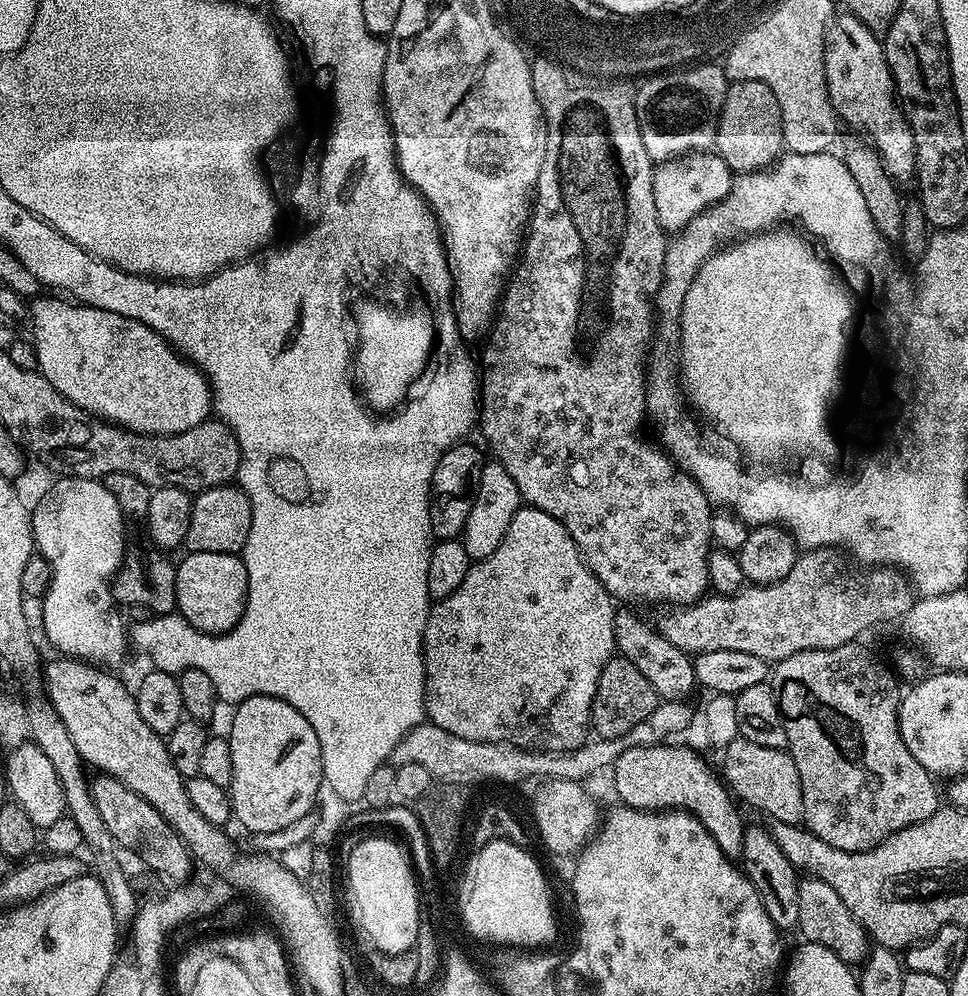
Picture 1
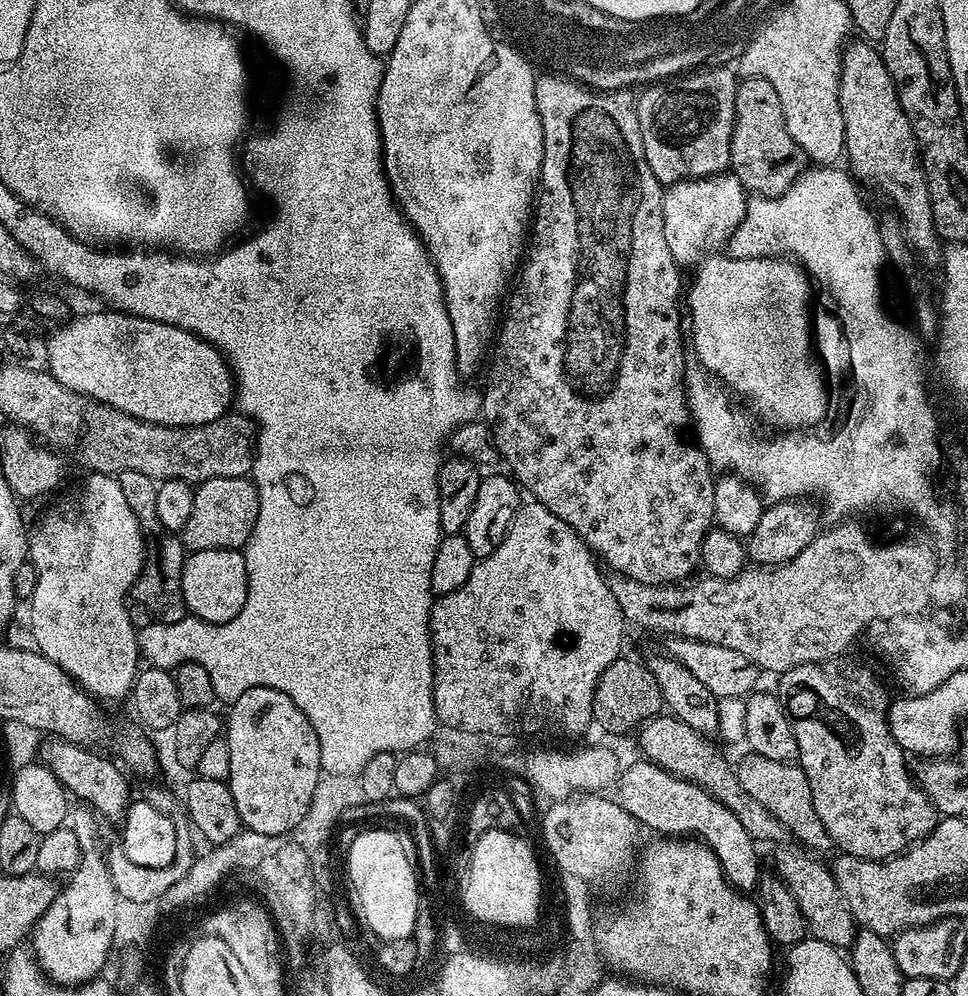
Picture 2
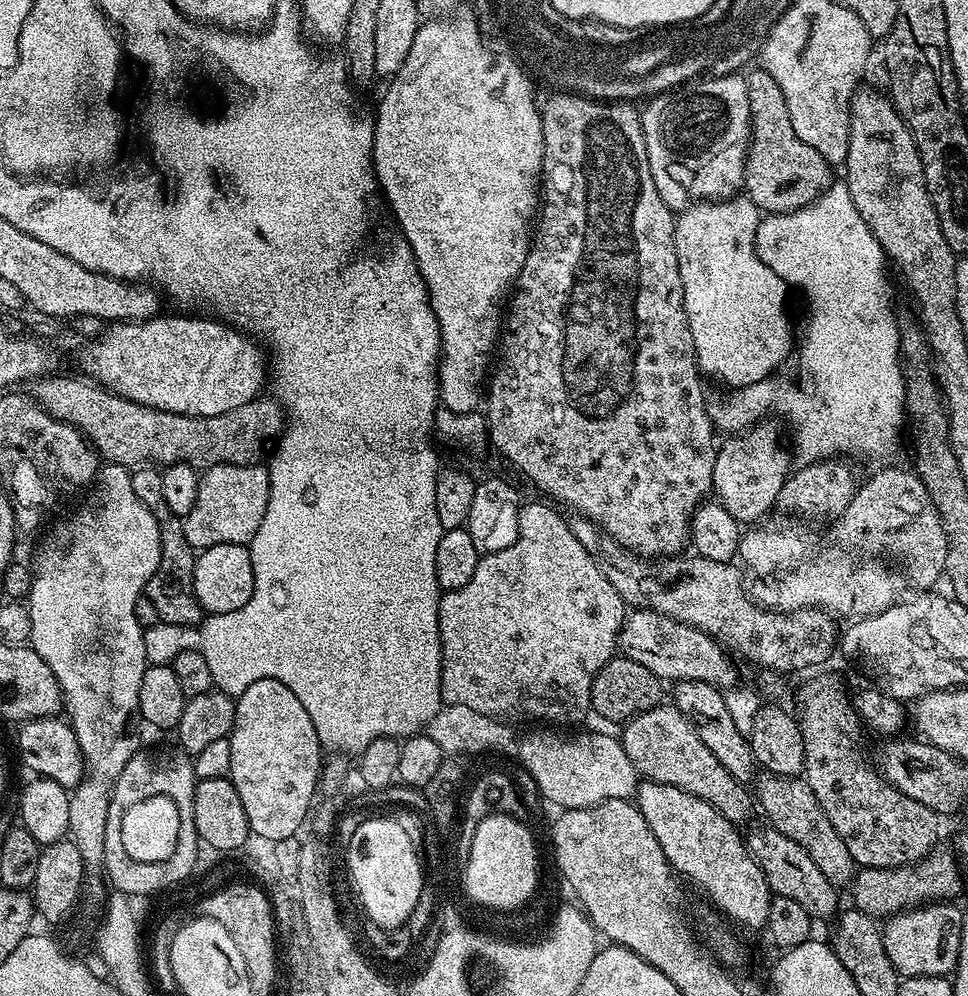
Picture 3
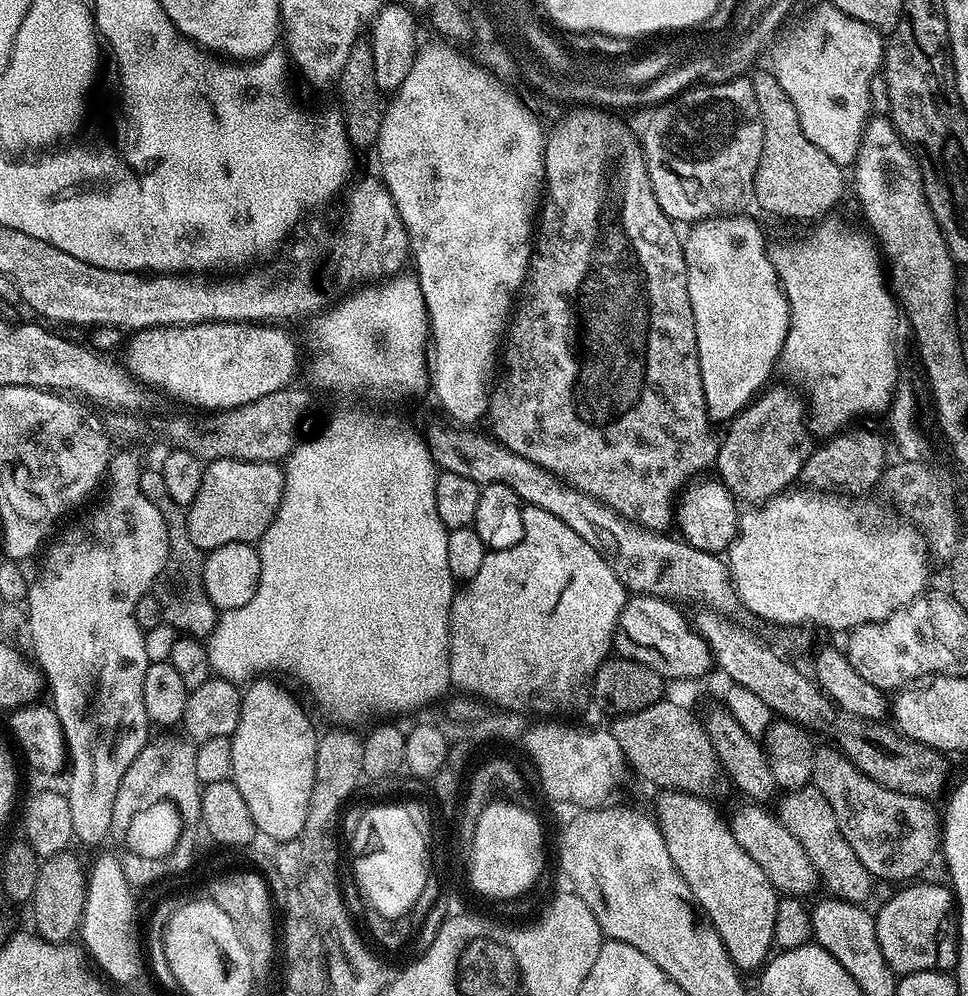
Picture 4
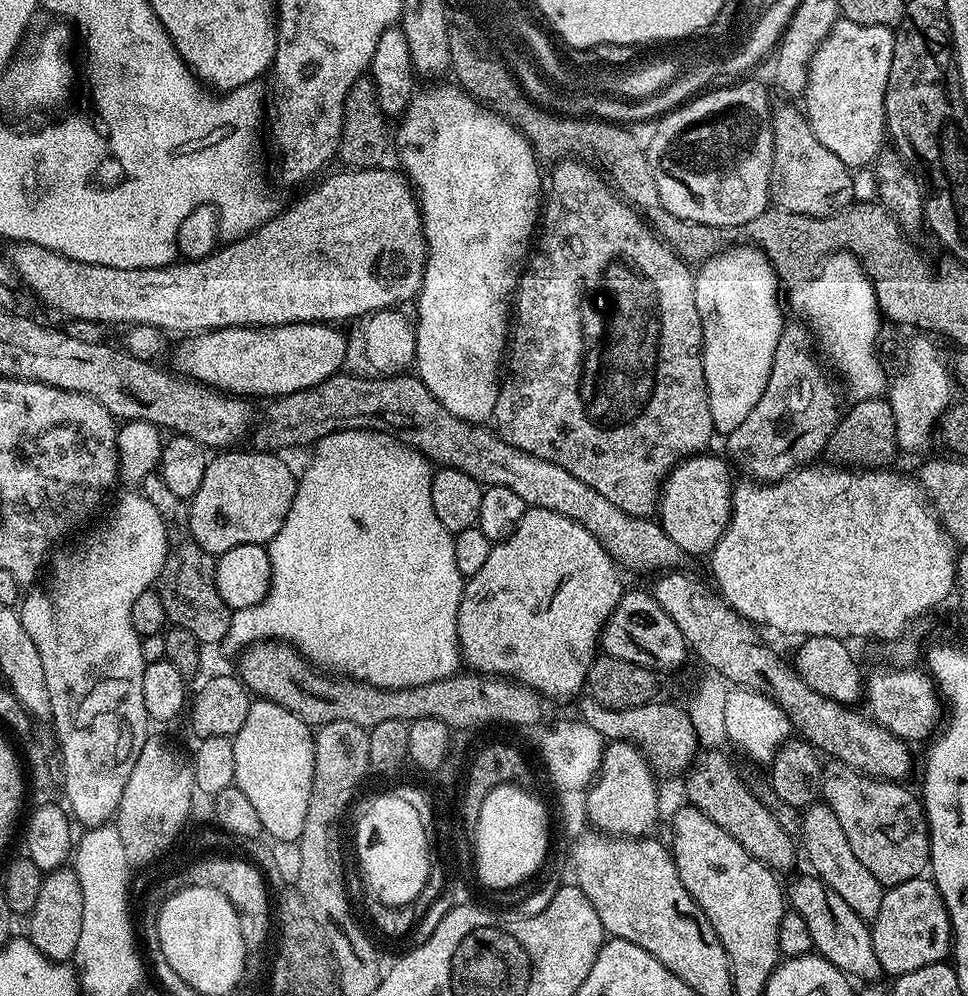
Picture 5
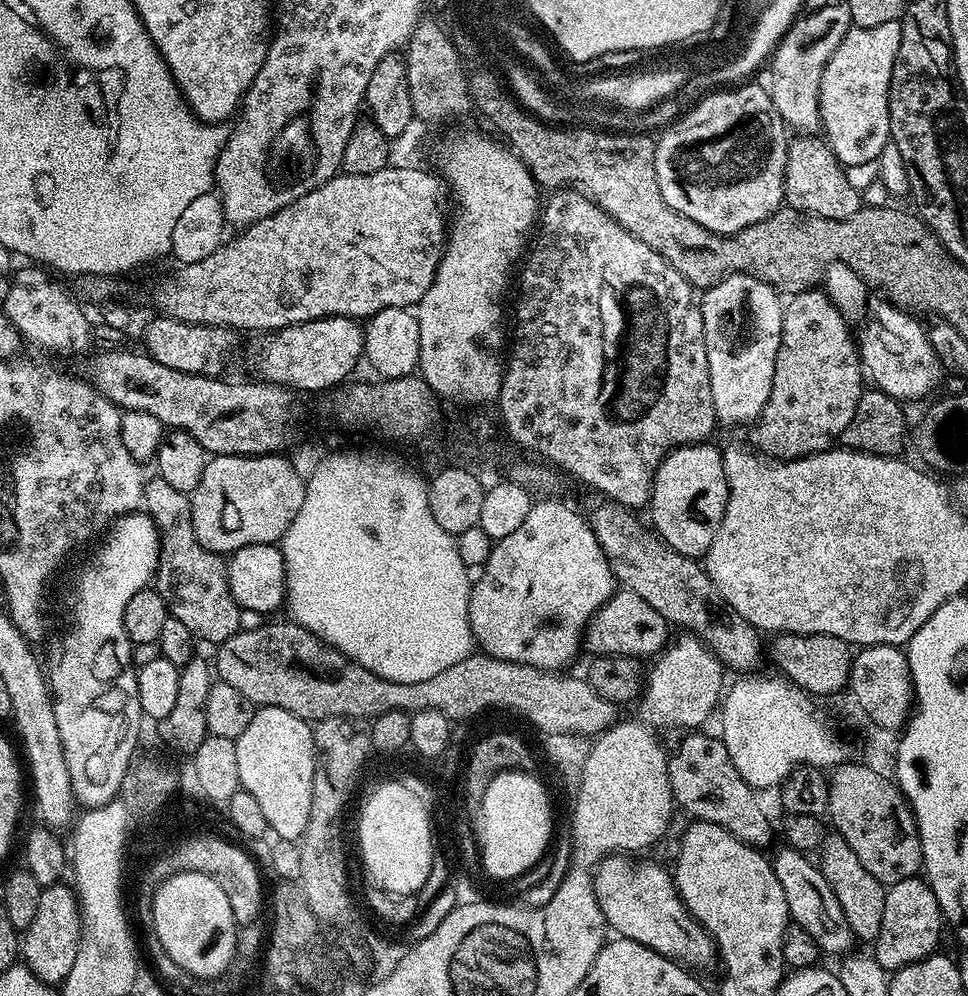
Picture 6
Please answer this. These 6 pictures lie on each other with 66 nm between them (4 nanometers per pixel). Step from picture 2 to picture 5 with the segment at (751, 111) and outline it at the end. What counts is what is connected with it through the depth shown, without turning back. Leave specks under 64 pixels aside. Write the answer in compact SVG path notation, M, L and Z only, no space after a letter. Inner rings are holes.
M777 105L773 109L772 133L775 135L775 150L769 199L775 207L806 214L807 217L828 217L853 203L855 196L851 169L814 137L807 117L797 105Z

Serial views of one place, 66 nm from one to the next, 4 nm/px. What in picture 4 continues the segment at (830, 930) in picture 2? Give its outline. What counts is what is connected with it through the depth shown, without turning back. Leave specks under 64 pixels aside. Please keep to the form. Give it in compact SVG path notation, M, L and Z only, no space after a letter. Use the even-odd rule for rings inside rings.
M745 803L745 808L737 810L733 816L730 816L730 827L734 834L734 842L758 862L762 874L766 874L773 886L776 887L777 893L783 894L788 898L808 898L815 888L820 884L820 876L814 870L810 858L806 858L806 850L798 846L798 838L790 834L782 826L780 820L767 812L767 807L757 806L755 803Z

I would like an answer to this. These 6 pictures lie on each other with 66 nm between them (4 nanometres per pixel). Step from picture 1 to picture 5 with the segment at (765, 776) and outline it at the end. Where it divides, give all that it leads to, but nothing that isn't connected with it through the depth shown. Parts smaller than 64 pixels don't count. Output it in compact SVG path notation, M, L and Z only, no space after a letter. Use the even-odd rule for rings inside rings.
M823 802L811 804L802 812L802 848L808 851L808 864L811 871L820 879L823 884L830 886L834 894L838 894L858 914L865 922L871 922L878 914L882 906L882 898L886 891L884 885L858 862L858 857L854 854L854 849L850 846L846 834L842 830L838 818L834 818L834 810Z

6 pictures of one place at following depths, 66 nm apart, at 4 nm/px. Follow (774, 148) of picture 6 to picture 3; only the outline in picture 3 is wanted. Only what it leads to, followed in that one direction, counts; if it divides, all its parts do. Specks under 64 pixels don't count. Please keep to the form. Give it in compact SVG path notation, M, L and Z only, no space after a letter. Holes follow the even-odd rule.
M708 74L703 78L691 79L683 83L679 88L671 88L669 92L663 92L652 97L643 105L640 112L640 129L646 142L646 158L650 164L650 174L654 178L654 186L658 186L658 194L662 194L662 202L673 210L683 210L693 202L701 200L727 200L739 193L744 185L744 166L747 162L749 141L752 138L752 118L750 99L747 98L748 84L745 77L740 74L715 75Z

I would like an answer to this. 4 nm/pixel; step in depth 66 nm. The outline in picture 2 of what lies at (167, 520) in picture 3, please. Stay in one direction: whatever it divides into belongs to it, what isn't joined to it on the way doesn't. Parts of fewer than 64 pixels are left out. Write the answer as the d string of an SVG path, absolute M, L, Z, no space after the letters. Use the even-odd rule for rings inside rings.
M122 470L118 479L122 494L126 494L126 502L130 502L130 510L134 510L140 520L140 529L144 531L146 545L146 563L140 571L139 580L131 590L131 599L150 606L153 617L161 624L178 622L188 612L182 596L182 570L186 559L184 541L177 533L164 528L162 522L158 522L158 509L154 503L157 481L146 474L138 474L138 470Z

